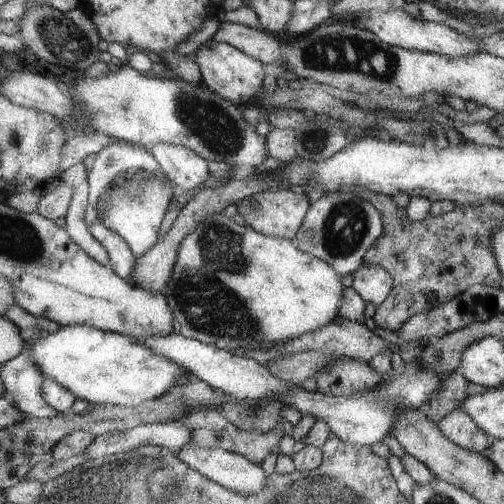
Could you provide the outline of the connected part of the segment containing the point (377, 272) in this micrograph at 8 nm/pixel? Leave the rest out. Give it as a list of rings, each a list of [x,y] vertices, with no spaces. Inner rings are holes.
[[[364,266],[353,272],[352,287],[366,302],[384,302],[392,290],[392,276],[380,266]]]

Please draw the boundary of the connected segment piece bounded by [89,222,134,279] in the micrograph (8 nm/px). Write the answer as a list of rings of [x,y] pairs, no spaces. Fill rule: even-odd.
[[[93,222],[89,231],[96,240],[100,241],[100,244],[104,246],[106,252],[108,252],[108,258],[110,258],[110,267],[118,276],[124,278],[130,278],[132,274],[133,266],[133,252],[130,250],[130,246],[122,236],[108,230],[102,223]]]

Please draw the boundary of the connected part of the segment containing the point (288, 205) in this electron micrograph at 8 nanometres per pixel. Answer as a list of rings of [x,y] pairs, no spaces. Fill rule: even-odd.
[[[276,184],[270,186],[264,192],[246,197],[240,203],[237,203],[238,212],[242,214],[248,226],[257,229],[263,235],[285,239],[293,239],[297,235],[301,228],[301,223],[304,222],[311,206],[308,196],[303,191],[301,193],[296,192],[286,187],[277,187]]]

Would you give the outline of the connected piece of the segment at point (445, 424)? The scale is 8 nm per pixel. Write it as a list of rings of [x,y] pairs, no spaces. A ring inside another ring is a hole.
[[[453,409],[450,414],[442,417],[437,424],[444,436],[449,437],[454,444],[461,445],[466,450],[482,454],[483,450],[492,443],[492,439],[464,410]]]

